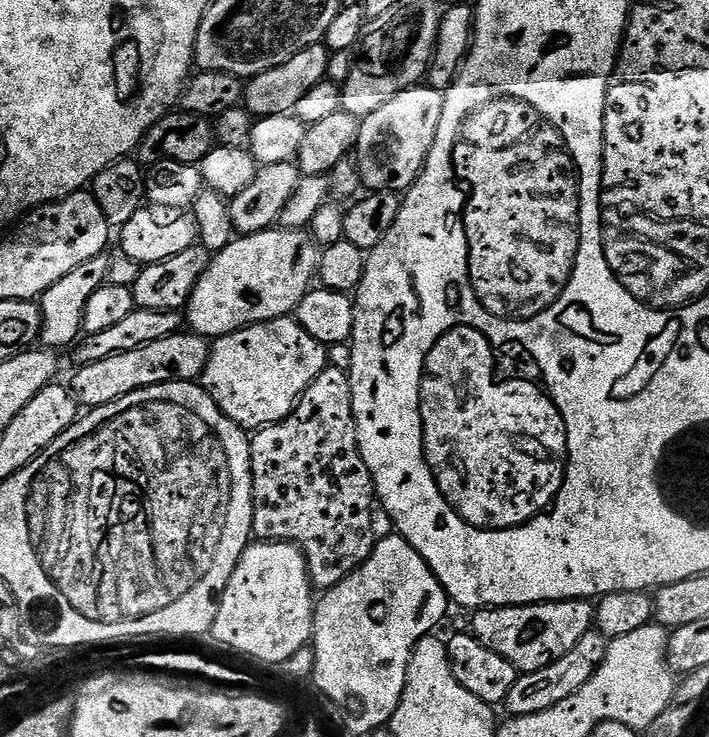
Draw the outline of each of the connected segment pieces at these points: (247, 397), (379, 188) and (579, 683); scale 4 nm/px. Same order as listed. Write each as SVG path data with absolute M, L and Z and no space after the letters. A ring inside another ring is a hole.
M287 315L215 337L208 354L206 370L201 374L198 383L206 390L206 394L210 394L210 398L214 398L218 410L222 410L226 418L233 420L239 428L259 430L285 420L296 409L300 397L312 385L314 378L318 378L318 374L322 374L327 367L328 348L310 338L310 334L302 330L296 319Z
M431 86L407 88L386 106L378 106L374 114L360 120L360 129L354 149L354 163L360 171L360 183L372 192L403 193L412 187L424 169L424 159L434 146L438 122L442 119L444 93Z
M595 630L587 632L578 642L578 646L574 646L570 654L562 654L558 662L542 670L517 675L514 687L503 703L503 707L508 708L507 715L514 717L542 714L542 710L550 710L550 706L558 706L558 702L566 702L570 694L578 694L578 690L582 690L582 686L586 686L586 682L594 678L594 670L602 666L602 658L606 658L608 642L609 640L601 632Z

